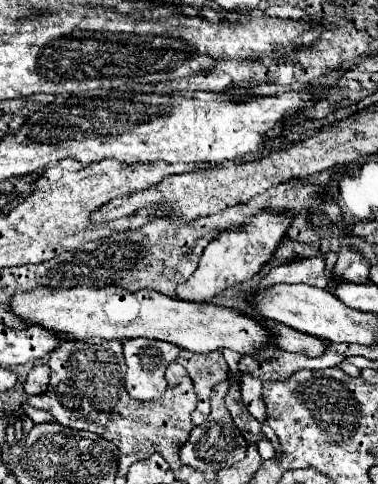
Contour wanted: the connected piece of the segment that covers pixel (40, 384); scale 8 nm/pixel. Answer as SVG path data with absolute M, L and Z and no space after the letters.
M43 363L43 365L35 365L29 371L23 389L27 395L43 395L47 391L47 385L49 385L49 367Z

